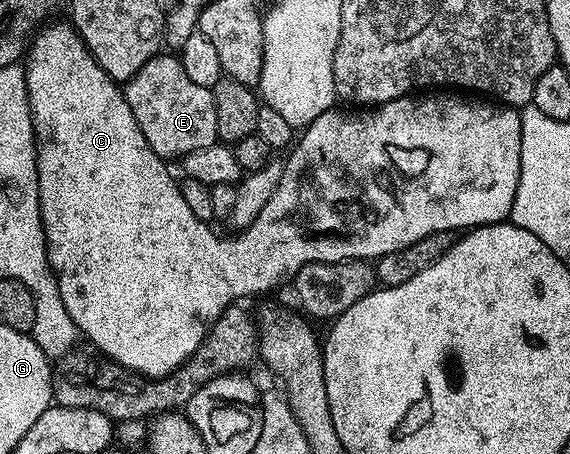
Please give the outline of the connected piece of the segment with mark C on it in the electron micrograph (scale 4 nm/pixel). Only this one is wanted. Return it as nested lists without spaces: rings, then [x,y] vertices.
[[[71,23],[56,24],[53,28],[44,26],[33,35],[30,41],[30,47],[26,53],[26,90],[28,91],[28,101],[30,102],[30,110],[32,111],[32,125],[36,131],[36,165],[38,166],[38,194],[40,195],[40,217],[42,218],[42,226],[44,227],[44,237],[46,238],[46,246],[48,247],[48,261],[52,267],[52,271],[56,273],[58,278],[58,291],[62,294],[62,302],[66,306],[66,314],[70,314],[70,318],[74,318],[79,335],[89,340],[91,347],[95,349],[101,357],[113,360],[115,364],[128,369],[129,372],[136,373],[137,376],[145,378],[159,378],[169,376],[175,368],[180,368],[187,360],[192,357],[198,350],[200,343],[206,338],[206,334],[211,330],[212,323],[222,315],[231,304],[243,301],[243,296],[260,296],[263,292],[268,292],[271,288],[279,286],[283,280],[291,281],[295,277],[298,270],[302,270],[302,266],[313,264],[314,262],[322,262],[323,264],[333,264],[334,262],[342,262],[343,260],[363,260],[365,262],[375,261],[377,258],[390,254],[394,250],[402,250],[406,246],[410,246],[414,242],[418,242],[418,238],[426,238],[426,234],[434,234],[435,232],[451,232],[455,233],[456,228],[459,230],[471,230],[480,227],[482,224],[498,224],[507,221],[512,214],[512,203],[516,197],[518,190],[518,178],[520,177],[520,155],[522,154],[522,122],[520,121],[520,112],[515,107],[501,104],[499,102],[484,102],[488,104],[475,104],[472,100],[463,100],[460,94],[409,94],[400,96],[397,100],[391,100],[385,104],[378,104],[369,107],[367,110],[348,110],[352,112],[339,112],[339,107],[333,106],[330,111],[324,112],[318,118],[314,118],[314,122],[310,122],[307,128],[303,129],[304,136],[295,141],[294,147],[287,153],[286,167],[282,174],[281,184],[274,191],[273,197],[270,198],[262,212],[255,218],[252,225],[248,228],[237,231],[232,236],[219,236],[211,227],[209,221],[194,218],[194,213],[190,211],[190,206],[186,206],[186,202],[182,199],[180,186],[177,177],[172,177],[168,173],[165,161],[158,155],[154,154],[154,150],[150,146],[150,142],[146,142],[146,138],[142,134],[142,130],[138,130],[138,122],[134,122],[134,114],[130,110],[130,106],[124,97],[124,89],[117,81],[108,77],[106,70],[102,70],[102,66],[98,66],[98,62],[90,54],[90,50],[84,45],[83,38],[76,33]]]

